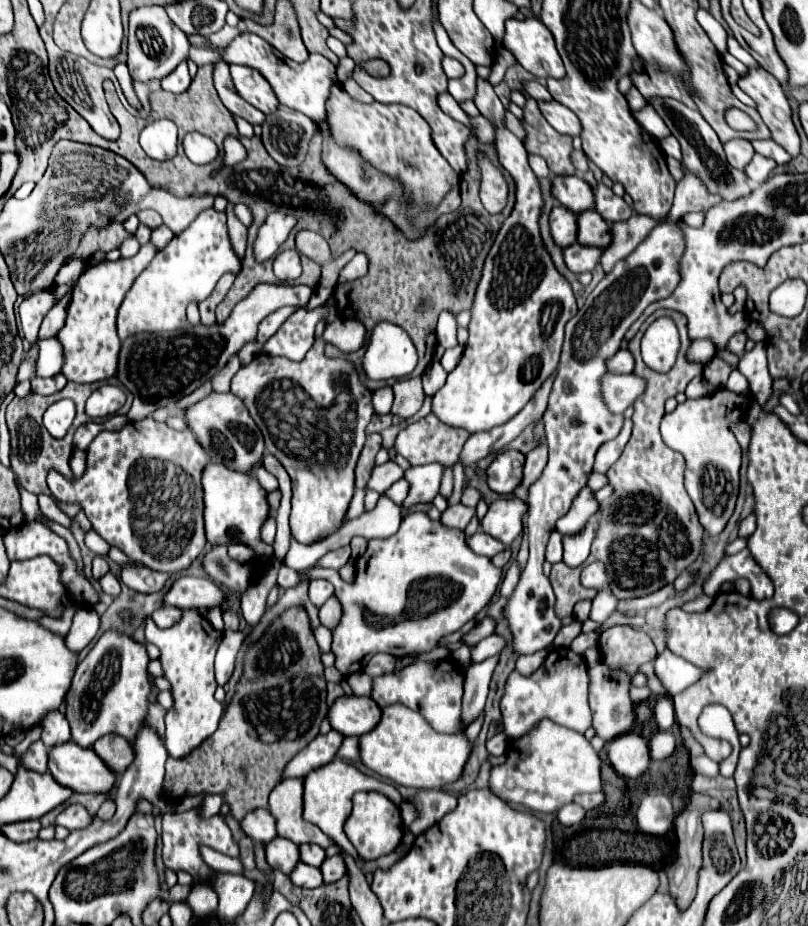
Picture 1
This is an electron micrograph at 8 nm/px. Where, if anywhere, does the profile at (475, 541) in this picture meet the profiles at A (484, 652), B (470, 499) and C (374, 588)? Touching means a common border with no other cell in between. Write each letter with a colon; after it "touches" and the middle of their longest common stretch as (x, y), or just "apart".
A: apart
B: apart
C: touches (473, 550)

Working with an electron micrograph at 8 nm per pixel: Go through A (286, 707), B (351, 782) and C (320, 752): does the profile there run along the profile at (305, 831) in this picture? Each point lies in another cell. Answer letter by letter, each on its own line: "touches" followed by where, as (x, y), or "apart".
A: touches (269, 793)
B: touches (313, 823)
C: touches (293, 776)

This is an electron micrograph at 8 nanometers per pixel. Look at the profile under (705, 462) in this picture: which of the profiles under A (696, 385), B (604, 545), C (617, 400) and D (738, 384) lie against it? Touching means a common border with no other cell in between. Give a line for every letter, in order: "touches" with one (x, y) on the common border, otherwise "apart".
A: touches (702, 396)
B: touches (672, 449)
C: apart
D: touches (736, 392)

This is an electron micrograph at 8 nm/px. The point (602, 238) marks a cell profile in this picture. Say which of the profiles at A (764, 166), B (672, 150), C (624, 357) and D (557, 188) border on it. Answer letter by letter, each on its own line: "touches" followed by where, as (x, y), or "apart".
A: apart
B: apart
C: apart
D: touches (585, 210)

